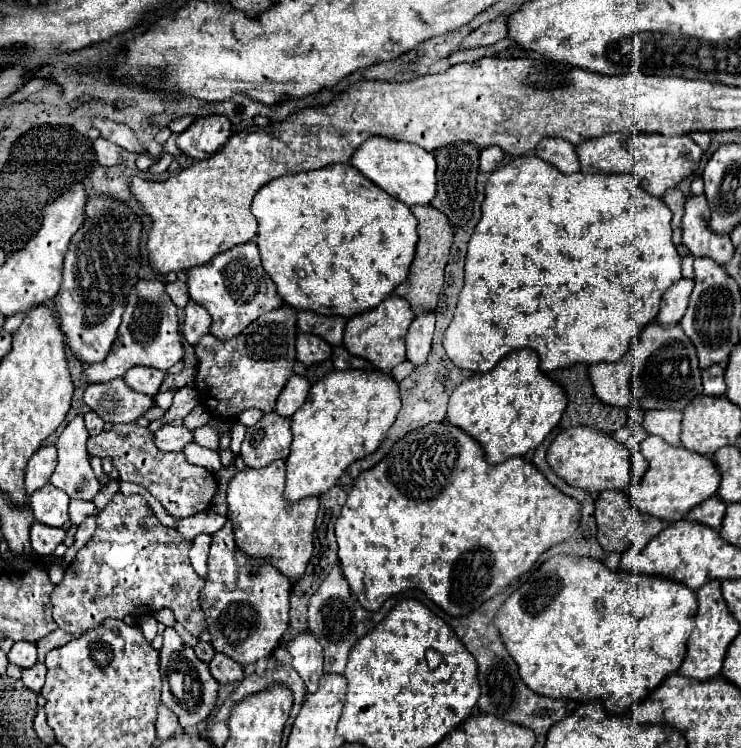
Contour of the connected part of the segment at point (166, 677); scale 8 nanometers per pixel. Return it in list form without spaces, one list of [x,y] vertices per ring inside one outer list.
[[[174,628],[164,630],[164,644],[160,650],[160,674],[162,674],[162,704],[168,706],[184,730],[194,728],[198,722],[206,720],[216,704],[218,682],[212,678],[208,666],[200,662],[194,650],[182,642]]]

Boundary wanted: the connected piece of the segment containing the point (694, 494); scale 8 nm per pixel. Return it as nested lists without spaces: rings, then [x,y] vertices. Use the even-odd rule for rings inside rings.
[[[645,430],[644,434],[646,436],[636,432],[628,438],[628,442],[624,443],[630,453],[640,451],[650,464],[648,472],[640,478],[640,482],[630,492],[630,502],[642,514],[650,514],[670,522],[682,520],[694,506],[716,494],[716,486],[720,484],[720,472],[716,470],[716,462],[712,462],[710,456],[690,452],[682,446],[668,446],[664,438],[656,438],[656,436],[646,438]],[[641,442],[642,448],[640,448]]]

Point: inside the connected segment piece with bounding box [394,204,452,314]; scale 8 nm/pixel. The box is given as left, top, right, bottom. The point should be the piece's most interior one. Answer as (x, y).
(421, 288)

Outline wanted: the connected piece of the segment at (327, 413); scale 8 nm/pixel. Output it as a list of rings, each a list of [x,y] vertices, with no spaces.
[[[334,370],[316,380],[306,402],[292,414],[292,446],[286,458],[286,490],[290,502],[320,496],[354,462],[372,454],[400,412],[398,382],[380,370]]]

